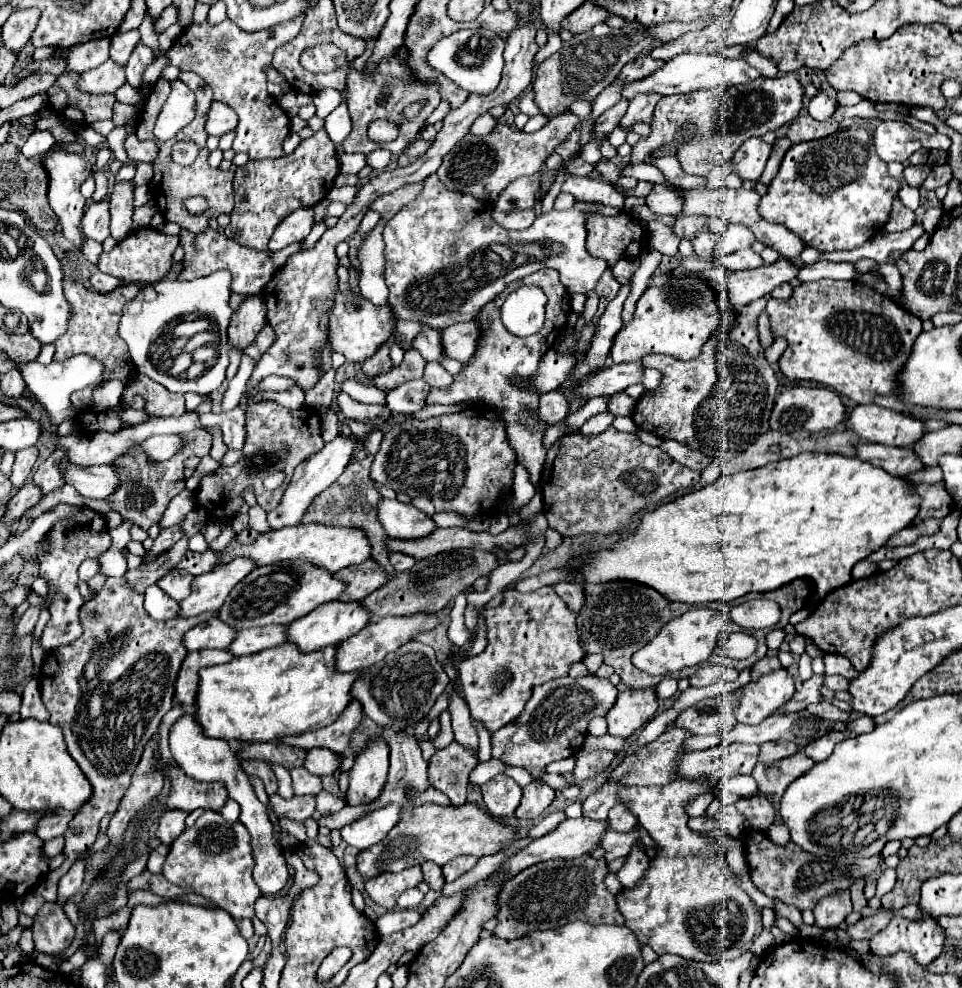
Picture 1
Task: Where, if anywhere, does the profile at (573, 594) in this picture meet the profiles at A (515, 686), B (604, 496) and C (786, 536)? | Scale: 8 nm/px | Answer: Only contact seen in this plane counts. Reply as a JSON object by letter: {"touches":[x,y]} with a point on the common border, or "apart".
{"A":{"touches":[564,601]},"B":"apart","C":{"touches":[576,583]}}

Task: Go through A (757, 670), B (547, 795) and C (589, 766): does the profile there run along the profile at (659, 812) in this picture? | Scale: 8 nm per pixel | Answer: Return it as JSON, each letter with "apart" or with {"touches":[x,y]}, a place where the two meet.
{"A":"apart","B":"apart","C":"apart"}

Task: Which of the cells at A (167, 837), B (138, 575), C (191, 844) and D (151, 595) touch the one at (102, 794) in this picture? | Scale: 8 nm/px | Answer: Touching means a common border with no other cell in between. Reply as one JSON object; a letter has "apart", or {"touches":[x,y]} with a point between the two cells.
{"A":"apart","B":{"touches":[131,587]},"C":"apart","D":{"touches":[152,617]}}

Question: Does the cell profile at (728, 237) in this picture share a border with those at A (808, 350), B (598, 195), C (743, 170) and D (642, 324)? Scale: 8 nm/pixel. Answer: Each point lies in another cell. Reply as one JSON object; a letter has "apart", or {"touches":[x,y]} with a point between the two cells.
{"A":"apart","B":"apart","C":"apart","D":"apart"}

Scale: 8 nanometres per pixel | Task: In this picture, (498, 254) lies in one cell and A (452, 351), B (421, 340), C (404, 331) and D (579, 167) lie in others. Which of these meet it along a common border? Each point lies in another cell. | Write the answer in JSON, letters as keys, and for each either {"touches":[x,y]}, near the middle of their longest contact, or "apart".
{"A":{"touches":[457,322]},"B":{"touches":[432,328]},"C":{"touches":[413,320]},"D":"apart"}

